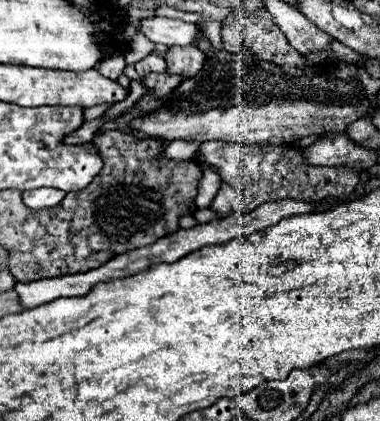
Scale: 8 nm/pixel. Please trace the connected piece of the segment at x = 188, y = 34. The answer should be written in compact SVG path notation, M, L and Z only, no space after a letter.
M149 18L143 20L141 30L153 42L161 42L167 46L189 46L197 42L201 28L197 24L189 24L173 18Z

